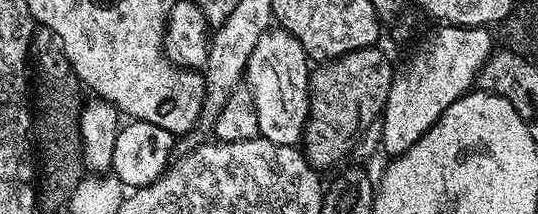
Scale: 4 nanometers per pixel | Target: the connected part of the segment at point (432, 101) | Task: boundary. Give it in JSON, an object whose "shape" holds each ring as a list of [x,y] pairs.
{"shape":[[[449,24],[437,28],[434,39],[423,50],[416,51],[402,67],[397,67],[381,116],[381,149],[387,150],[387,155],[397,156],[412,148],[412,144],[440,120],[442,113],[475,85],[478,71],[495,49],[496,43],[490,39],[489,29]]]}

